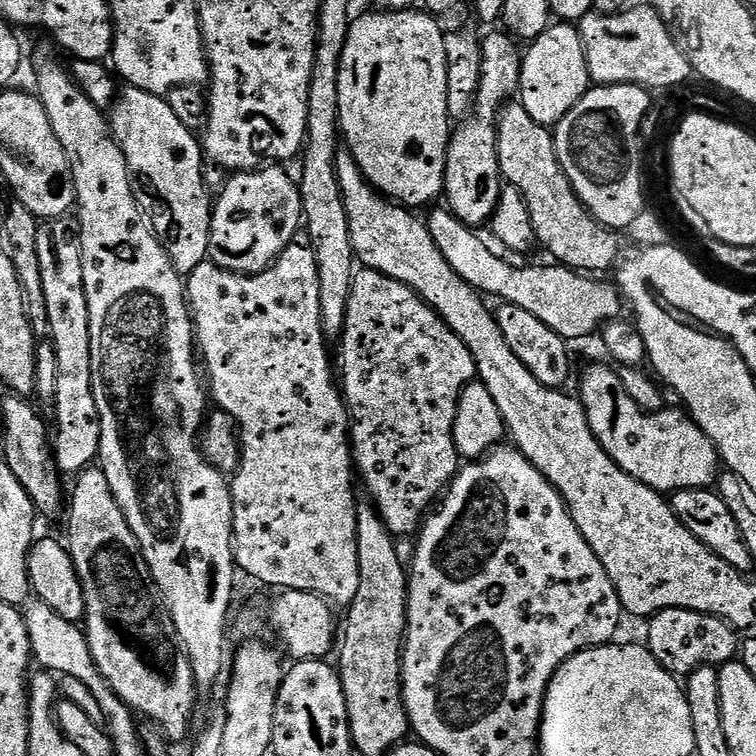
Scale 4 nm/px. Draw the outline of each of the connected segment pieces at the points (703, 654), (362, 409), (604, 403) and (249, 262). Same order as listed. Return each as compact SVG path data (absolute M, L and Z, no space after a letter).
M667 608L657 612L647 624L648 651L666 671L673 674L687 674L695 668L711 668L735 661L742 648L741 637L736 637L739 636L737 629L721 616L685 608Z
M360 270L353 275L342 343L342 395L350 417L350 451L355 471L359 479L360 476L364 479L372 495L371 503L388 531L397 538L411 537L458 471L452 431L460 395L477 379L476 363L468 347L414 289L371 270Z
M596 364L584 372L578 399L584 405L590 430L626 474L641 480L661 494L683 492L685 488L711 489L722 468L716 443L693 422L687 411L675 412L671 406L658 412L645 412L624 388L615 367Z
M261 166L255 170L249 170L246 172L237 172L235 174L229 175L228 181L224 184L224 189L220 192L220 197L217 195L214 200L214 207L212 210L212 243L211 247L215 249L211 253L210 260L211 263L217 264L220 268L225 268L231 272L244 272L247 276L252 276L255 272L265 272L266 269L271 268L273 264L276 263L276 259L284 251L288 249L289 246L297 239L296 231L301 231L302 221L304 219L304 203L300 197L300 189L298 187L297 181L292 180L283 172L283 167L280 166Z

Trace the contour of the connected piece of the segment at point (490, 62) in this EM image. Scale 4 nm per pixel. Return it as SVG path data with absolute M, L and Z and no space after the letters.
M507 31L492 32L488 37L483 37L480 45L480 89L476 92L476 103L472 105L471 113L455 125L448 142L448 157L446 158L446 170L444 171L443 199L447 207L466 225L480 226L483 222L491 221L493 213L500 205L500 192L502 177L500 175L500 159L496 153L496 125L498 113L504 107L509 98L517 95L520 87L520 61L521 49L516 49L516 44Z

